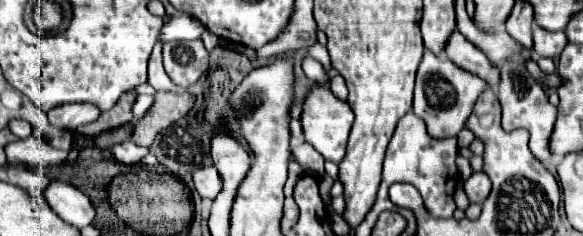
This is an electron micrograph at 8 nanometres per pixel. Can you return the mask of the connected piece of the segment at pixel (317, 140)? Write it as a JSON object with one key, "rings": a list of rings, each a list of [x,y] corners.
{"rings":[[[322,83],[322,85],[314,85],[304,101],[302,101],[302,117],[300,117],[300,123],[302,123],[302,131],[304,131],[304,137],[306,141],[328,161],[332,163],[340,163],[344,153],[346,153],[346,141],[348,141],[348,133],[350,133],[350,127],[352,127],[352,121],[354,121],[354,113],[350,109],[350,105],[342,99],[338,99],[332,91],[330,91],[330,85],[328,83]]]}

